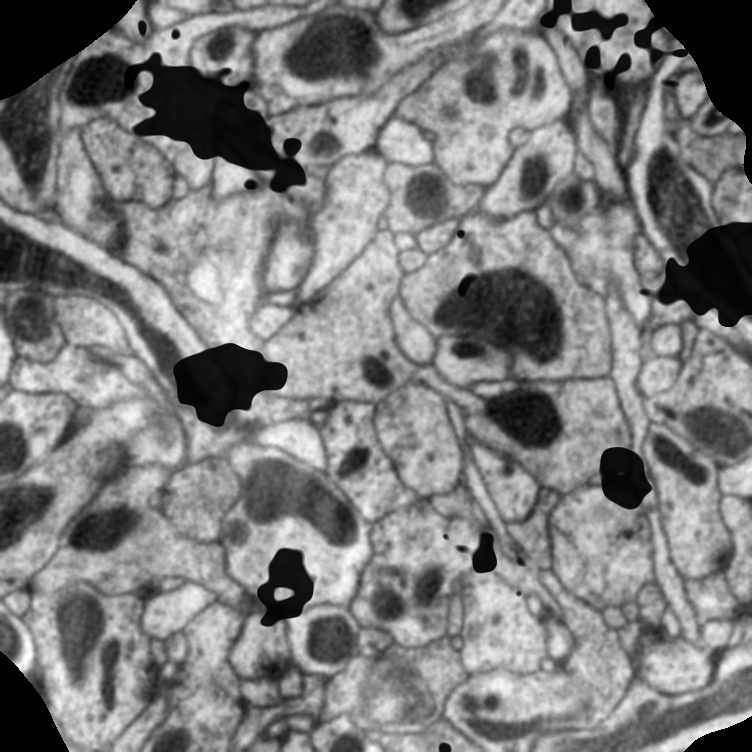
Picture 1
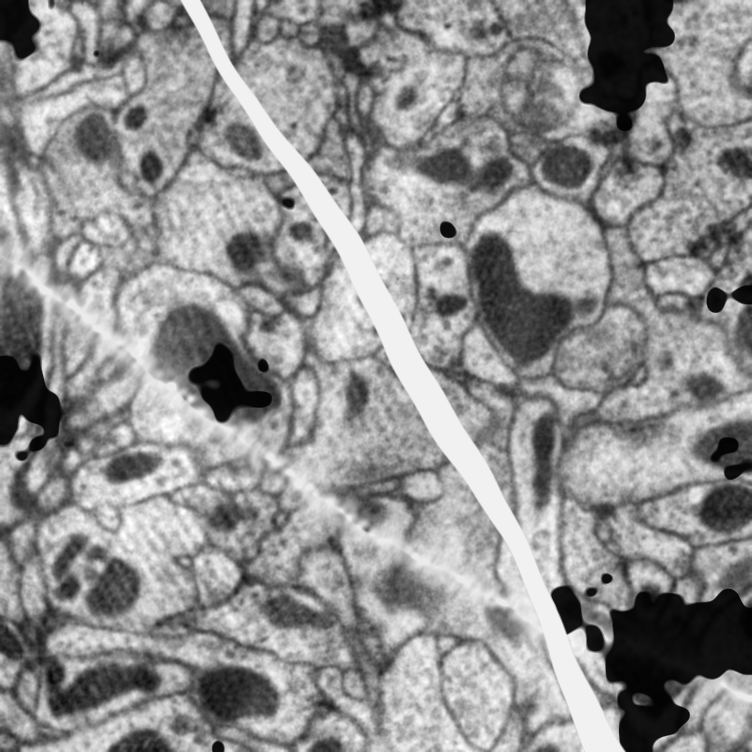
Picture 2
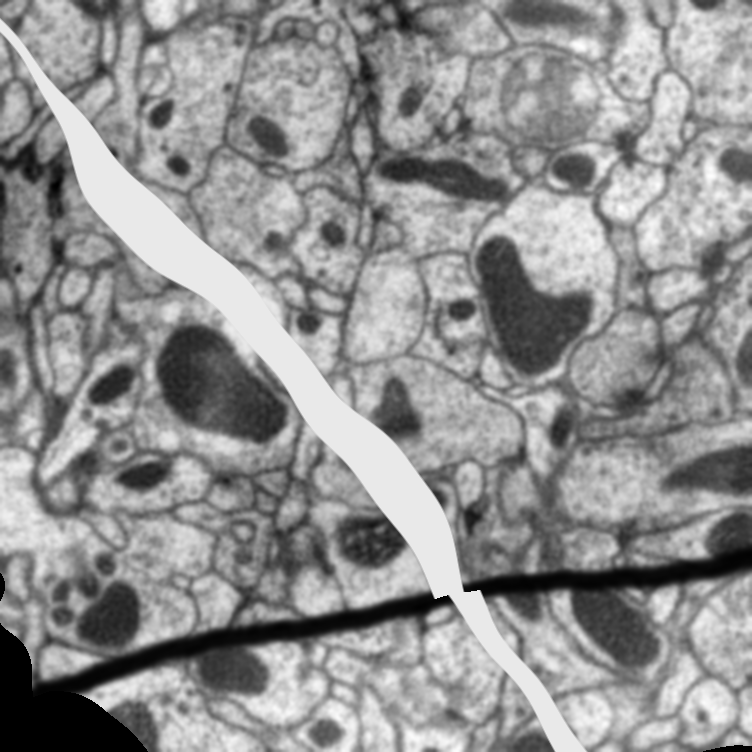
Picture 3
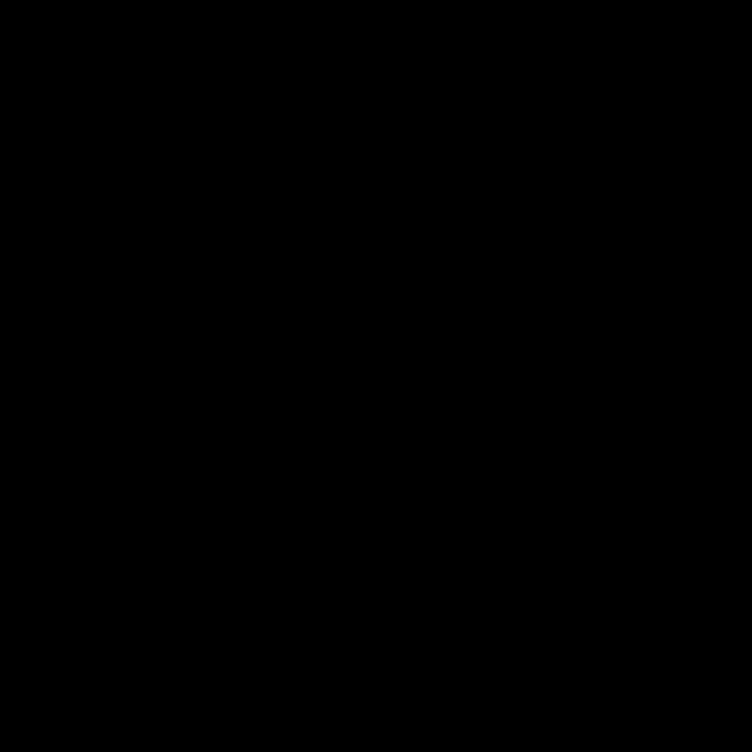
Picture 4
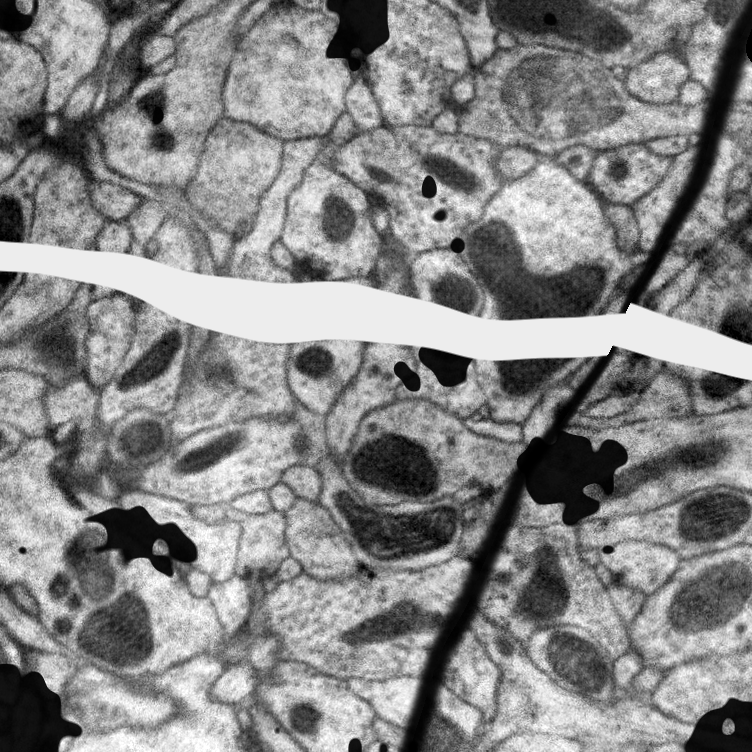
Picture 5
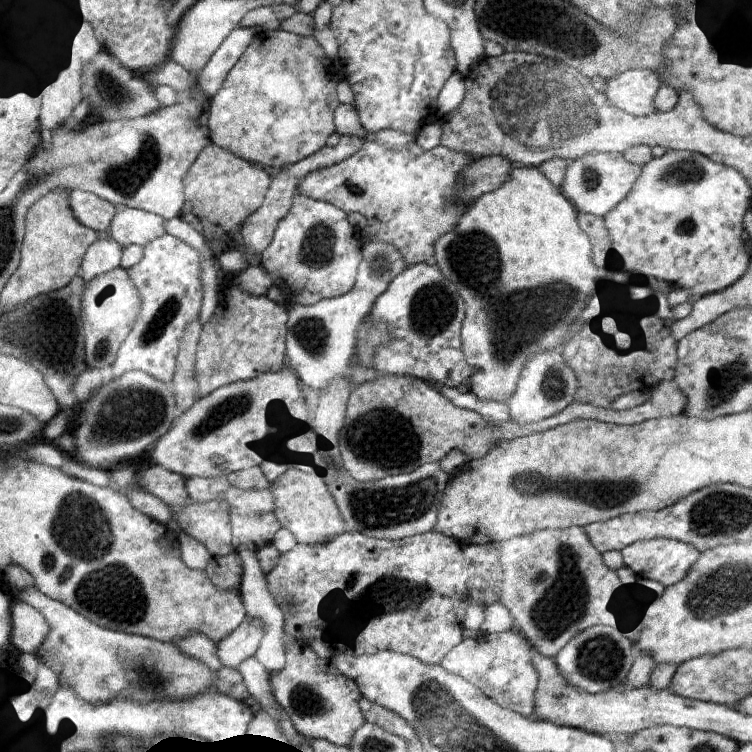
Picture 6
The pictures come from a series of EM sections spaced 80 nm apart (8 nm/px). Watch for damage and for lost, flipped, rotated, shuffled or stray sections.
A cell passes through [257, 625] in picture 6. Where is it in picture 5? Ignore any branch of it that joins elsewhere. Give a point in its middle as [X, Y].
[239, 681]

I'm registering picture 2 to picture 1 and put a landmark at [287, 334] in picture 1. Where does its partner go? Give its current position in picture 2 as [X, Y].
[410, 462]

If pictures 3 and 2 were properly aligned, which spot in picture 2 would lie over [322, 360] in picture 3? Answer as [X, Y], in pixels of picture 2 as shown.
[286, 362]

